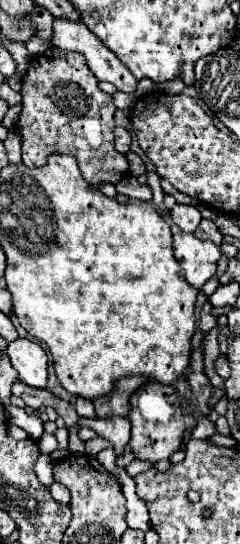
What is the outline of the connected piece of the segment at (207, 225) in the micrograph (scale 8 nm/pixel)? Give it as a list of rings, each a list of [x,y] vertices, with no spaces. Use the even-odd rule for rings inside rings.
[[[203,220],[203,222],[199,224],[199,228],[195,230],[195,234],[197,234],[199,238],[211,240],[211,242],[215,242],[215,244],[221,244],[221,242],[223,242],[223,234],[221,234],[221,230],[215,226],[213,220]]]

